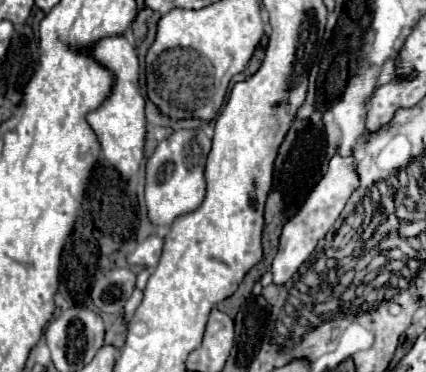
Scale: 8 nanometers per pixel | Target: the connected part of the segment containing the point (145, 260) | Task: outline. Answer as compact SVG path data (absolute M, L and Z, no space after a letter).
M152 234L148 236L134 252L130 252L126 258L130 264L138 264L138 266L146 266L146 268L154 268L158 264L158 258L162 254L162 238Z

